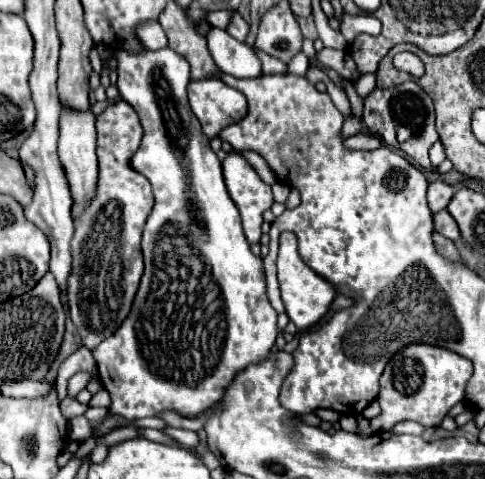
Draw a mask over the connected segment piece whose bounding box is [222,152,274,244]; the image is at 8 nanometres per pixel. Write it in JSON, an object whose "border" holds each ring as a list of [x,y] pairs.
{"border":[[[230,152],[222,162],[224,182],[230,198],[236,202],[244,234],[250,244],[258,244],[262,236],[262,214],[274,204],[272,190],[262,182],[252,164],[238,152]]]}

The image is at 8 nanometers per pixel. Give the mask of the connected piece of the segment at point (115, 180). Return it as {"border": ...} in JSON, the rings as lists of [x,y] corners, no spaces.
{"border":[[[118,100],[110,104],[96,120],[98,130],[98,186],[96,186],[96,198],[84,208],[84,212],[74,220],[74,236],[70,242],[72,248],[72,272],[68,276],[68,308],[70,318],[84,342],[86,348],[98,346],[106,336],[114,334],[118,324],[128,316],[130,304],[134,300],[134,294],[138,290],[144,264],[142,264],[142,250],[140,250],[140,236],[146,222],[146,216],[150,214],[154,206],[152,186],[150,182],[132,168],[130,160],[136,154],[140,140],[142,140],[142,126],[134,112],[134,108]]]}

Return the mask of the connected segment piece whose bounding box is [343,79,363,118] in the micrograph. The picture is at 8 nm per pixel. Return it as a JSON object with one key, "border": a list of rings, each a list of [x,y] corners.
{"border":[[[343,79],[343,89],[347,94],[347,97],[351,104],[352,113],[358,118],[362,118],[363,113],[363,100],[357,94],[351,81]]]}

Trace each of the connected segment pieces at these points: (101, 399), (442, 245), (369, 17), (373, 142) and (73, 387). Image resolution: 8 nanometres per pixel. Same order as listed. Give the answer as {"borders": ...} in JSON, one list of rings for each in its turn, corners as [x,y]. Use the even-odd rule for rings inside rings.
{"borders":[[[[102,388],[98,393],[92,396],[89,406],[108,408],[111,404],[111,399],[108,391]]],[[[434,234],[434,242],[436,242],[436,250],[438,250],[442,256],[448,256],[450,260],[460,262],[460,254],[458,254],[454,242],[450,242],[448,238],[444,238],[444,236],[440,236],[440,234]]],[[[344,14],[344,20],[342,20],[342,24],[340,24],[340,32],[342,32],[342,36],[346,38],[346,42],[348,44],[352,44],[354,42],[354,38],[358,36],[358,34],[362,34],[362,32],[366,32],[366,34],[378,34],[380,32],[380,22],[376,20],[376,17],[373,14],[360,14],[356,16],[346,16]]],[[[360,132],[360,134],[356,134],[356,136],[346,138],[346,146],[352,148],[352,150],[376,150],[376,148],[382,146],[382,142],[380,142],[380,138],[374,136],[374,134],[364,134],[364,132]]],[[[78,372],[78,374],[74,374],[70,378],[70,382],[68,382],[68,394],[76,396],[80,390],[84,390],[88,386],[88,382],[92,378],[94,378],[94,374],[90,374],[90,372]]]]}

